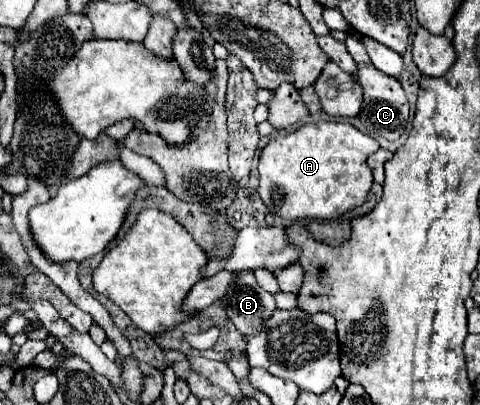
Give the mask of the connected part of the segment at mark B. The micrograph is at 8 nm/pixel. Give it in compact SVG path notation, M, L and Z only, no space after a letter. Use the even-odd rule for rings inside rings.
M241 270L225 292L225 310L235 328L247 336L259 332L261 324L273 314L275 300L257 282L253 272Z

